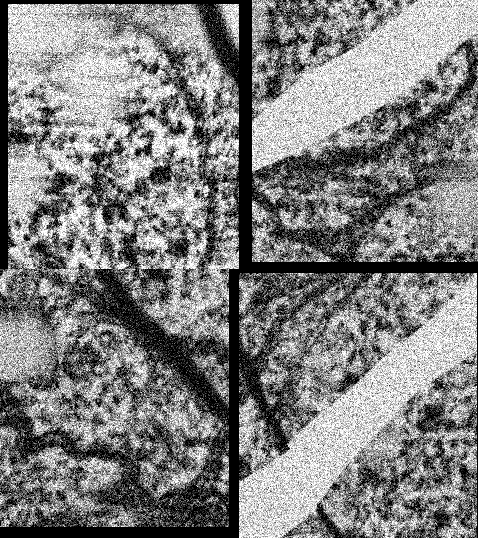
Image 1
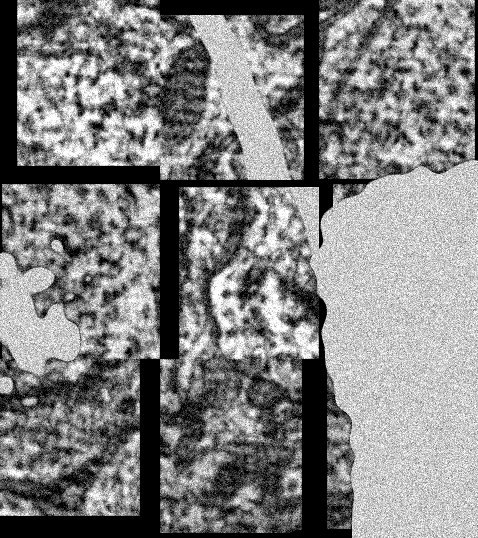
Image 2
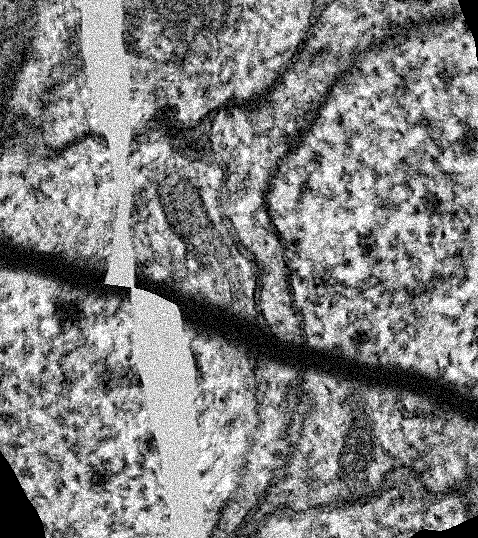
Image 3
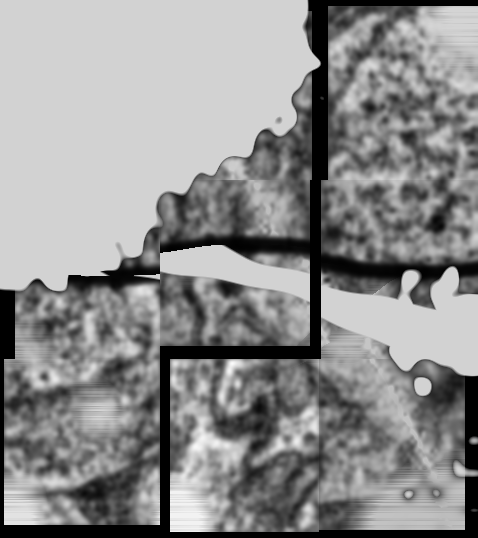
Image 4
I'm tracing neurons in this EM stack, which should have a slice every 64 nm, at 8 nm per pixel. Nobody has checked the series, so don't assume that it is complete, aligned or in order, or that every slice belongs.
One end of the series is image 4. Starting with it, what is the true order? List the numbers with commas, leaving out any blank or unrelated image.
4, 2, 1, 3

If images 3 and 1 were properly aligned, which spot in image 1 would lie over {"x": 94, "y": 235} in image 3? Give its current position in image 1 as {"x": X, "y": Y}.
{"x": 116, "y": 357}

